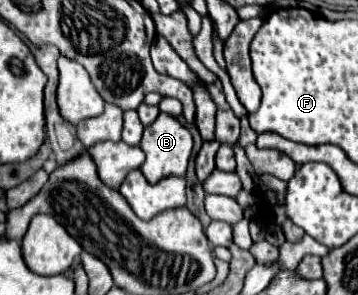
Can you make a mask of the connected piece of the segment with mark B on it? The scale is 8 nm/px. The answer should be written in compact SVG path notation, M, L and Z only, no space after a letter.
M160 113L158 119L150 127L144 127L140 147L146 153L146 161L142 163L140 171L148 179L148 183L158 183L162 177L168 177L168 175L178 175L178 177L186 175L188 159L192 153L192 135L188 129L184 129L178 123L176 117L168 113Z

